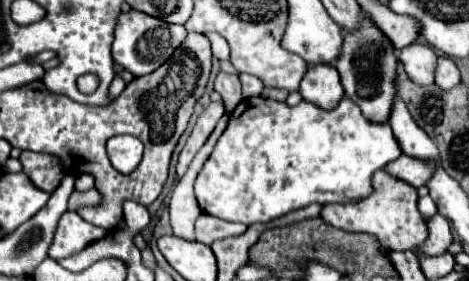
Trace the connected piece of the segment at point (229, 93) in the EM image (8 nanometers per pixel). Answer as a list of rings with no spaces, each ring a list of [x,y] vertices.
[[[220,72],[214,80],[214,90],[228,102],[228,110],[226,114],[230,114],[238,102],[242,100],[242,90],[240,90],[240,80],[236,74],[226,74],[226,72]]]

